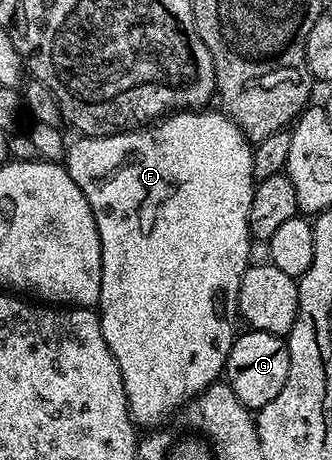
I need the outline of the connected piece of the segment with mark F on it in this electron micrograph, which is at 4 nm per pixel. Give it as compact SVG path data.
M187 109L185 111L175 111L155 122L153 125L143 125L133 129L121 131L119 135L95 135L93 137L78 137L78 140L71 142L66 149L66 158L64 166L66 172L72 177L72 181L76 181L76 185L80 185L80 189L84 193L84 197L88 201L88 205L94 214L94 220L98 226L100 233L100 245L102 246L102 288L100 289L100 297L97 306L100 308L100 318L102 321L102 332L104 333L104 341L108 341L108 349L112 353L112 357L116 357L116 361L120 365L120 377L124 377L124 393L128 397L128 405L130 406L130 418L134 420L139 428L154 427L157 423L162 423L174 410L185 408L186 404L199 395L206 387L211 387L214 383L219 382L220 376L226 370L226 358L232 349L236 338L236 330L234 331L234 319L238 315L238 290L240 289L240 281L244 277L246 268L251 266L250 259L250 243L252 244L252 236L250 233L250 210L252 209L252 197L256 180L254 177L254 147L251 140L246 138L244 132L234 124L233 119L221 110L206 111L210 109Z

